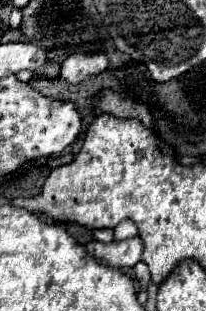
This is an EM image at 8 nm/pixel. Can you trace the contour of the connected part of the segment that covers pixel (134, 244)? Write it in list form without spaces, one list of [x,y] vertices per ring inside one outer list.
[[[131,237],[117,243],[89,243],[87,249],[103,261],[109,261],[111,267],[133,267],[143,253],[143,241],[139,237]]]

